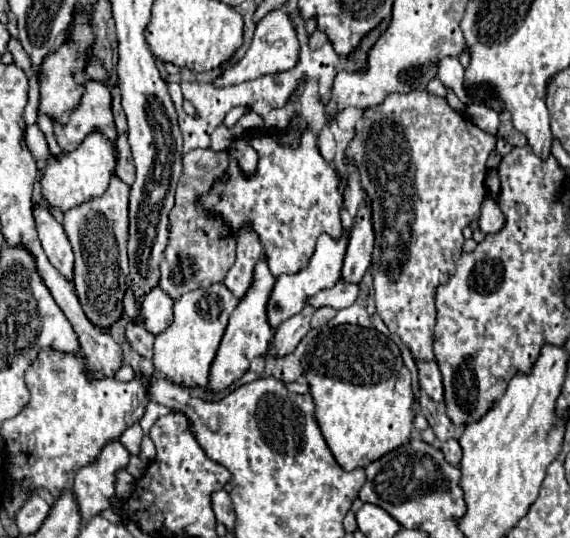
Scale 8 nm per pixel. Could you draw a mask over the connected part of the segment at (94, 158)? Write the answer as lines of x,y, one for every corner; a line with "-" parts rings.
89,134
75,150
61,152
59,156
49,154
47,164
41,168
41,196
49,208
67,212
91,198
97,198
107,190
109,178
117,166
117,148
101,134

